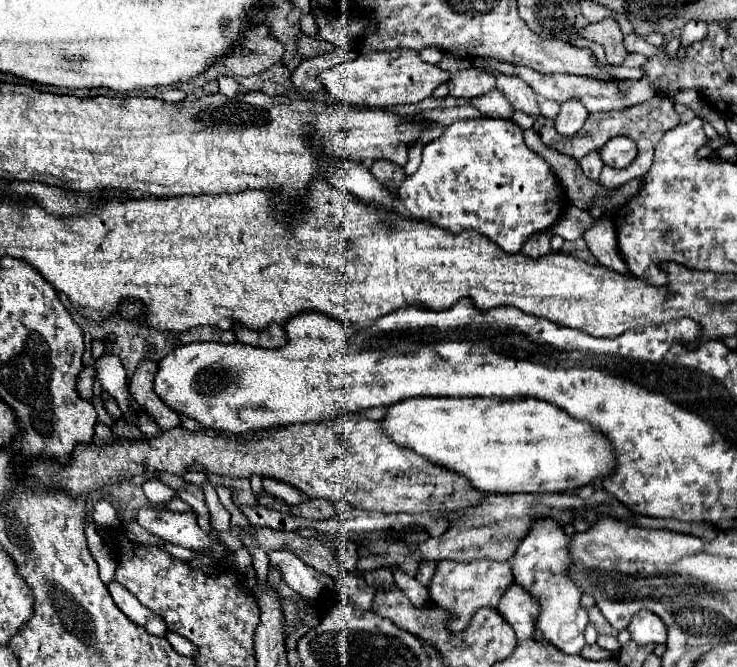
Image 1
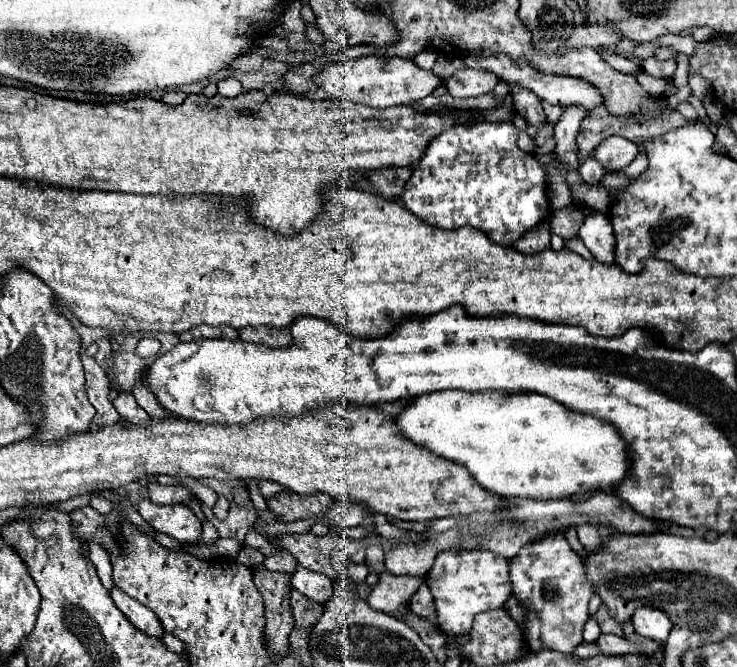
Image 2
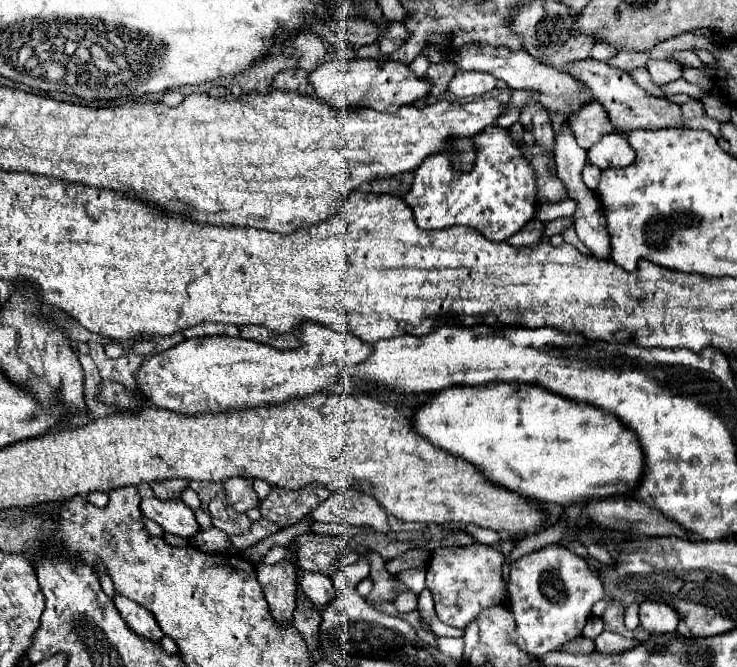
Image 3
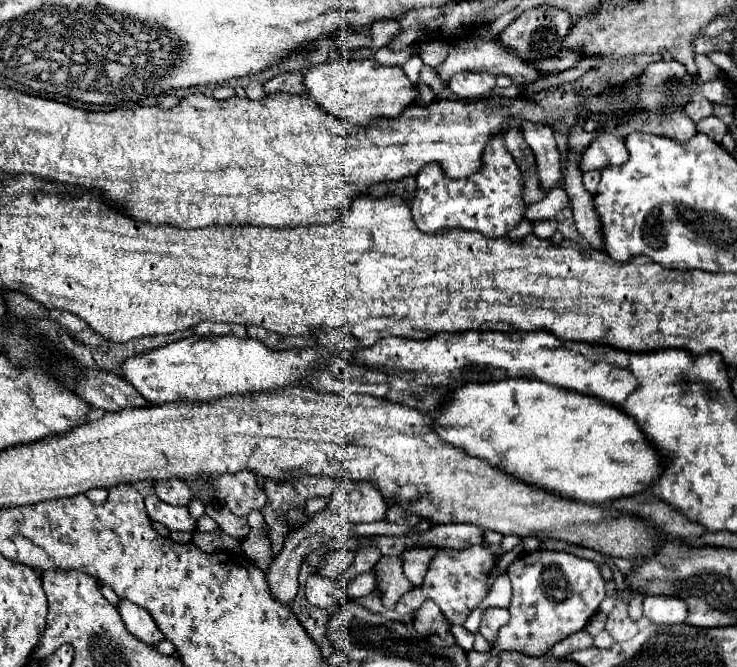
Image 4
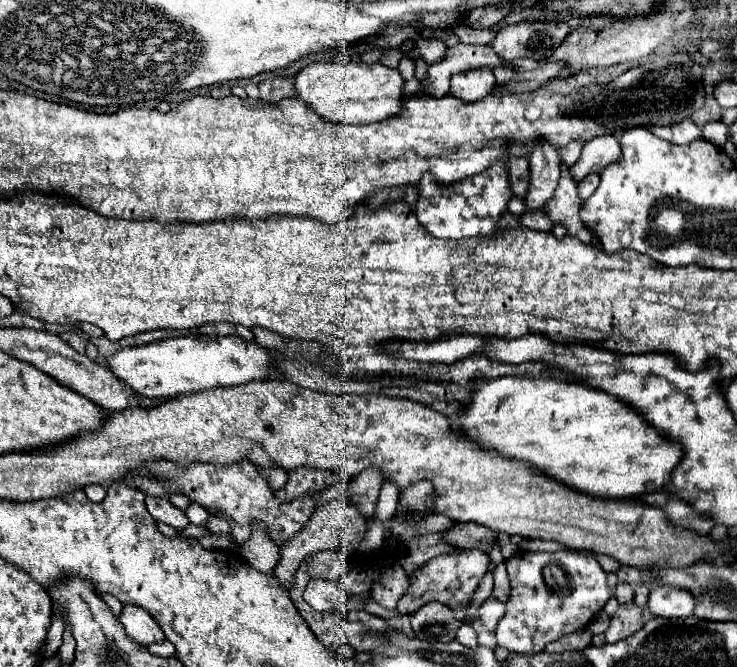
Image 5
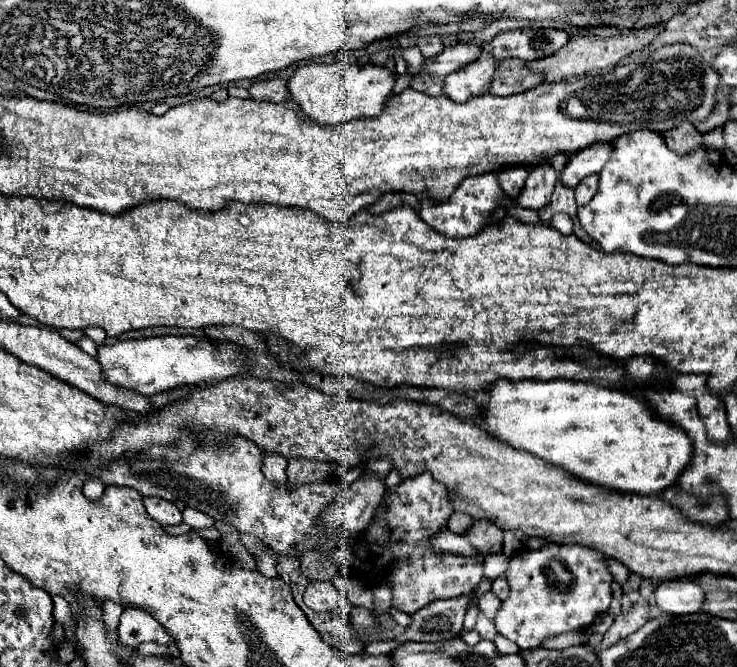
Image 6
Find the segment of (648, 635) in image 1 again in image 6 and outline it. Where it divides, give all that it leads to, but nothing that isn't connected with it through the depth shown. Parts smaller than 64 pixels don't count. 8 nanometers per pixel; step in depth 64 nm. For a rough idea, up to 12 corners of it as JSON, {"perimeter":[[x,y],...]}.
{"perimeter":[[688,580],[654,588],[660,612],[696,614],[704,590]]}

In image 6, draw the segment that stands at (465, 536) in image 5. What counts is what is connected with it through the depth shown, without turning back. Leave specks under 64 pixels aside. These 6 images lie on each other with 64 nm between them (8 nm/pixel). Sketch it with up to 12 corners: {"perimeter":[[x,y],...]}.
{"perimeter":[[488,520],[474,522],[460,536],[478,554],[502,552],[504,534]]}

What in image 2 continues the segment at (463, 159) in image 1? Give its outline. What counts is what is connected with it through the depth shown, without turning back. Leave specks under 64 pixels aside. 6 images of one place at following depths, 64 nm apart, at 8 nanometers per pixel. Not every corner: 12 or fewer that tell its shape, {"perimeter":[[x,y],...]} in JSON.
{"perimeter":[[512,122],[454,124],[400,200],[512,246],[550,212]]}

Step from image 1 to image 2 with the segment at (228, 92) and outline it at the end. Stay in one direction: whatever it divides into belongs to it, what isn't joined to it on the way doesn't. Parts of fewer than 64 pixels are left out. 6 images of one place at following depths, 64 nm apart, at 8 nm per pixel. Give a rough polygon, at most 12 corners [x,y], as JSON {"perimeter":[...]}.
{"perimeter":[[236,78],[218,82],[218,94],[236,98],[242,94],[242,84]]}

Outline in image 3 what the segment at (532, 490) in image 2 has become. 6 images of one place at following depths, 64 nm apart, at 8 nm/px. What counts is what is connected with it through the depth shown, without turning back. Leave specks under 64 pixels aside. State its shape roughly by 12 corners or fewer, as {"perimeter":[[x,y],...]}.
{"perimeter":[[522,384],[446,388],[414,432],[542,504],[630,494],[614,416]]}

